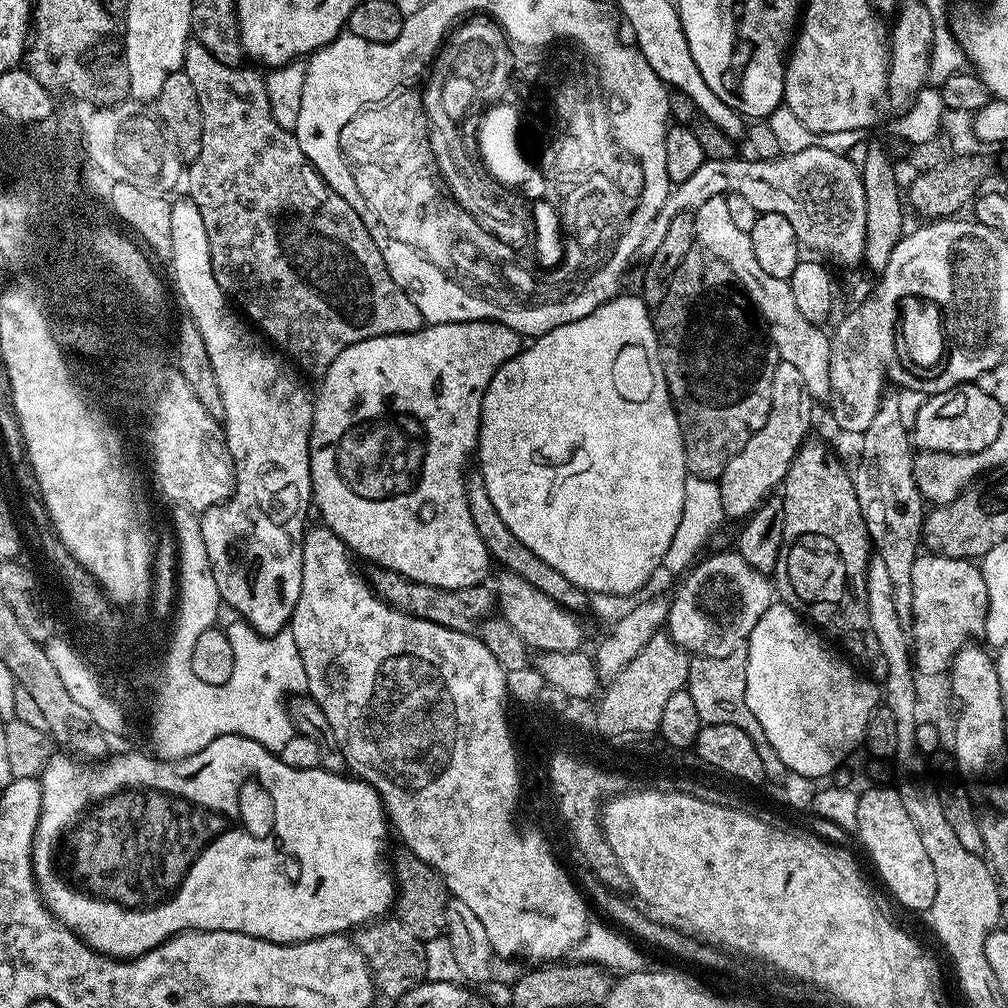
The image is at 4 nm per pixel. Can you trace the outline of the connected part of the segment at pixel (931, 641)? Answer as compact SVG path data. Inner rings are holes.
M920 554L914 562L912 589L910 651L915 671L922 674L948 672L958 650L984 630L988 599L979 567L970 560Z

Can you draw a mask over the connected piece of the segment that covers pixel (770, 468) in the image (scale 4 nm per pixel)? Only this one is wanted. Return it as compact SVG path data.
M780 360L774 370L774 382L770 382L770 414L766 426L752 435L740 454L728 463L718 481L722 510L729 521L740 522L751 516L768 499L775 489L772 487L783 481L800 445L809 439L812 407L814 401L806 390L806 382L802 382L801 372L790 366L790 362Z

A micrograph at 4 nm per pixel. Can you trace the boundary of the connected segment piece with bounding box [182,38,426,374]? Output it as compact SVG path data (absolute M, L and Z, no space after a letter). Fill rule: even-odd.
M194 38L189 39L182 70L186 74L186 78L190 78L194 91L198 93L198 106L202 106L202 150L198 150L198 158L187 165L187 195L194 202L194 206L198 206L198 210L202 213L202 222L206 226L206 238L210 238L210 262L214 266L214 278L218 278L218 286L222 286L222 290L228 295L229 300L238 305L239 311L281 353L291 357L305 373L308 371L323 374L328 371L328 368L334 362L334 358L338 358L338 354L342 354L342 350L346 350L352 344L370 338L378 338L379 336L417 332L419 328L425 327L426 321L422 318L418 306L414 306L414 302L410 302L410 298L406 298L406 294L400 289L398 282L394 282L394 278L390 278L390 270L386 266L386 262L382 262L380 248L372 237L373 229L371 227L367 228L369 225L362 218L358 218L358 214L354 214L350 202L338 198L338 194L334 194L334 190L330 190L327 182L312 169L312 164L306 158L306 154L300 152L295 135L282 130L282 126L278 126L278 122L274 122L265 77L263 75L259 76L256 73L259 71L255 67L244 67L231 68L222 62L218 62L218 58L214 58L214 54L210 54L210 50L206 50L206 46L202 46ZM295 160L296 176L283 172L283 168L287 164L294 163Z

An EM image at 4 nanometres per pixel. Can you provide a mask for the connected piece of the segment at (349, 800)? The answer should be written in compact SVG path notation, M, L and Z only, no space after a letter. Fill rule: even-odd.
M219 736L214 738L214 742L210 742L210 746L198 750L198 754L183 756L180 760L162 760L145 752L124 752L121 756L114 757L113 760L105 759L103 762L96 763L81 762L71 754L56 754L48 761L38 777L42 790L42 810L32 843L32 872L36 875L36 886L40 889L44 905L52 911L52 914L57 916L80 939L86 941L95 952L101 952L103 956L115 956L118 960L135 960L137 956L144 956L151 948L164 944L171 936L179 936L182 932L213 932L214 930L237 932L279 944L297 944L307 940L317 940L323 936L348 934L363 925L389 915L396 898L396 882L390 867L390 860L389 857L388 860L384 857L384 839L387 838L388 832L390 836L390 821L384 811L384 803L380 800L380 795L365 780L344 772L329 772L323 766L310 770L294 770L294 766L286 766L286 762L282 762L277 753L266 750L261 744L245 736Z

